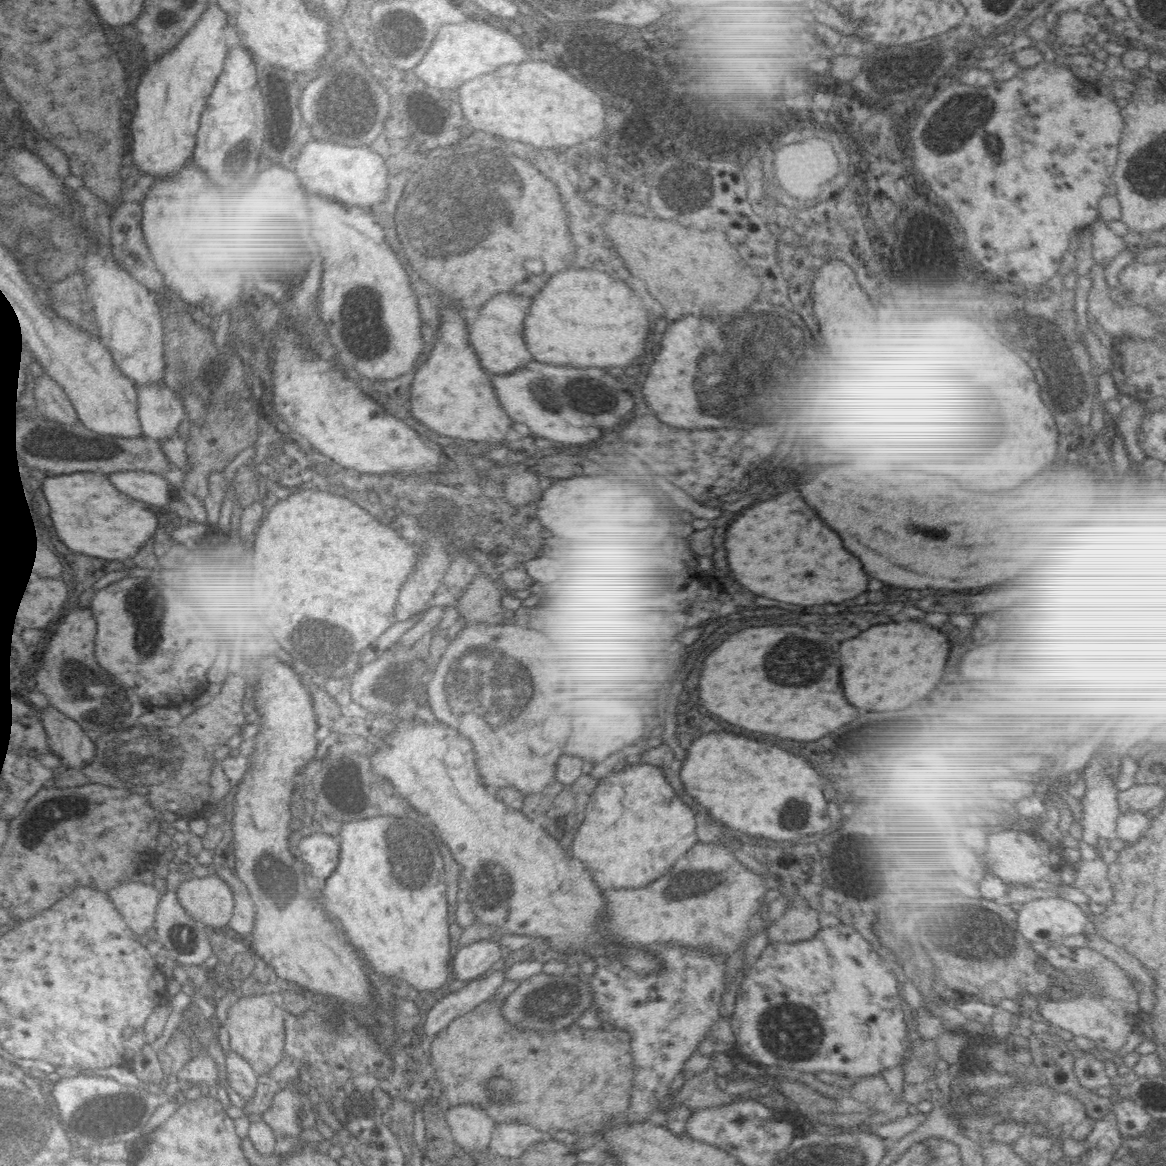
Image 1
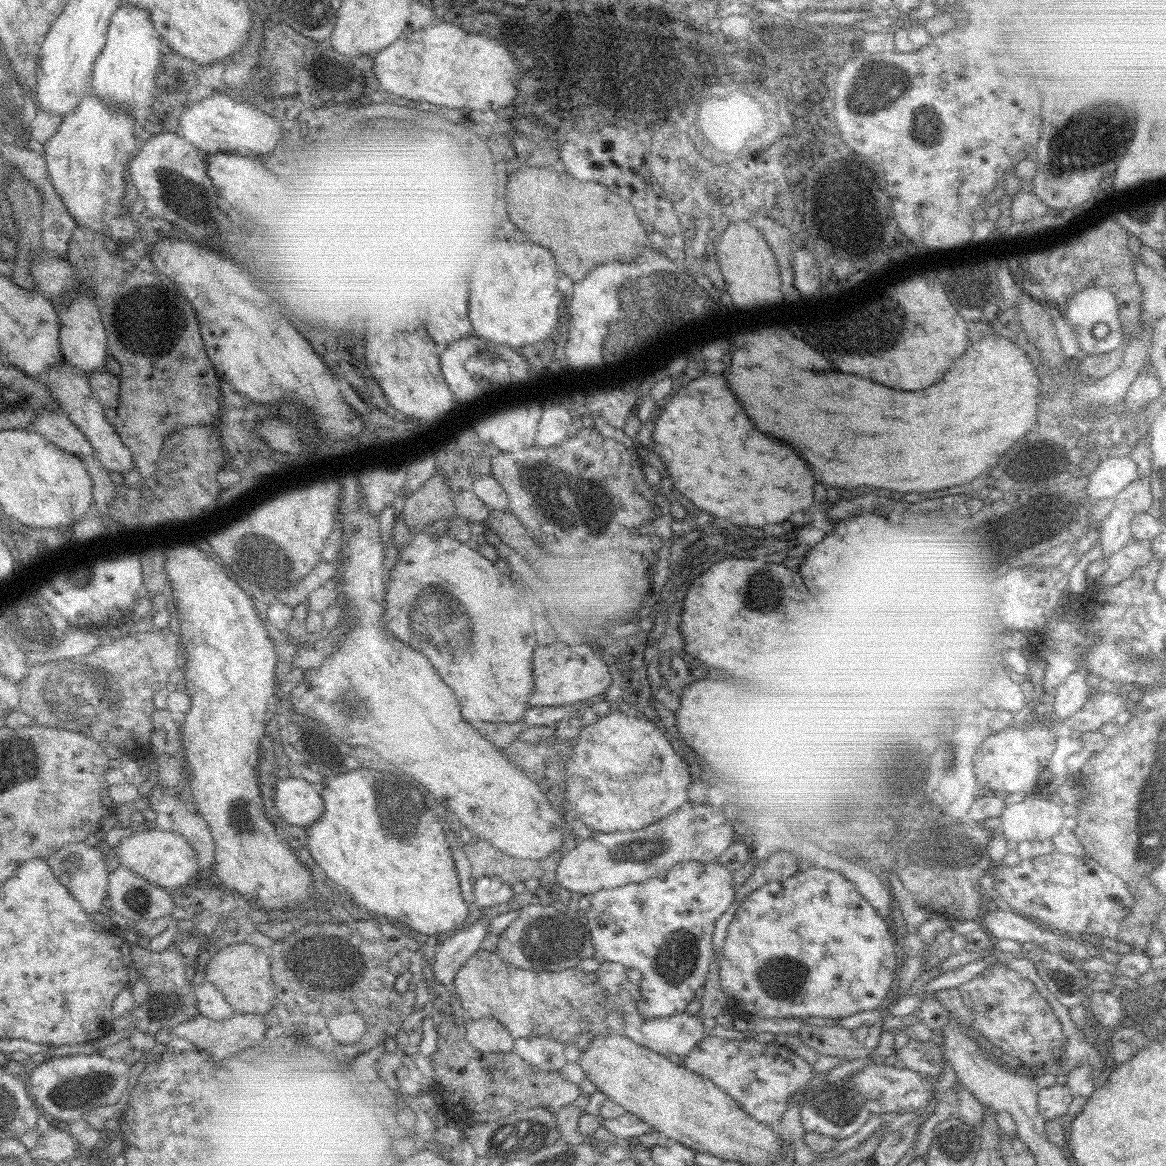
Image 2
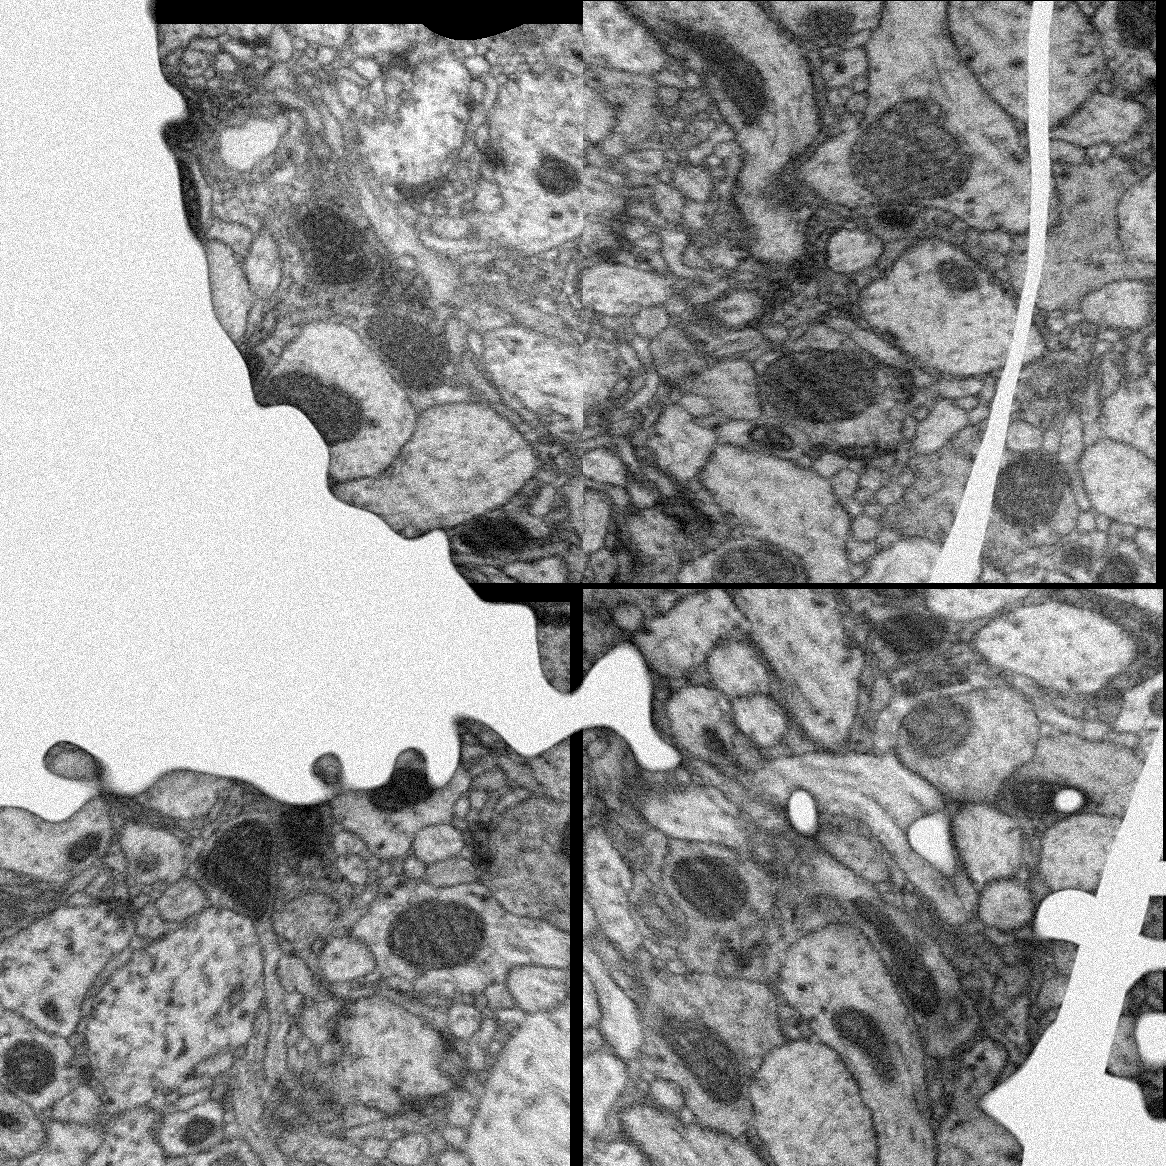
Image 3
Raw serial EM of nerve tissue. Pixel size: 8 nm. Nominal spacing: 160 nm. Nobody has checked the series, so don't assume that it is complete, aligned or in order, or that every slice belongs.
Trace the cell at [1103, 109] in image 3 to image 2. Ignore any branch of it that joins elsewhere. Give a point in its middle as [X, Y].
[562, 675]

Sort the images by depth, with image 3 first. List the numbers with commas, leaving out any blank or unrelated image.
3, 2, 1

